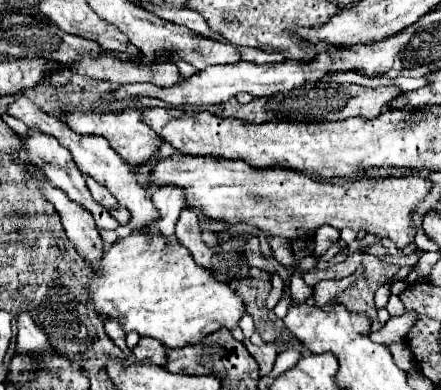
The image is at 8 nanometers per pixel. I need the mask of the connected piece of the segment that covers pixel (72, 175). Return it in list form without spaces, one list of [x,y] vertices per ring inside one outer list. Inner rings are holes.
[[[28,128],[28,134],[24,136],[24,150],[26,150],[26,154],[28,154],[28,162],[30,162],[32,166],[40,168],[40,172],[44,172],[44,176],[48,176],[48,180],[50,180],[52,184],[56,184],[56,188],[60,188],[62,192],[66,192],[70,200],[76,200],[76,204],[80,204],[84,210],[88,210],[88,212],[94,216],[98,228],[108,230],[108,228],[116,228],[116,226],[118,226],[118,222],[110,220],[112,216],[110,216],[102,206],[98,206],[98,204],[92,200],[90,190],[86,188],[84,176],[82,176],[82,172],[78,170],[78,166],[76,166],[74,160],[72,160],[72,154],[70,154],[64,146],[60,146],[56,138],[44,136],[44,132],[36,132],[34,128]]]

